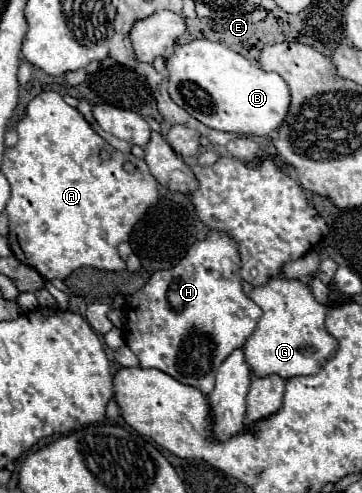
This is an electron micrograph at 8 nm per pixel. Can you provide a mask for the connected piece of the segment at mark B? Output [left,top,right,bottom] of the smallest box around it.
[165,38,291,136]

